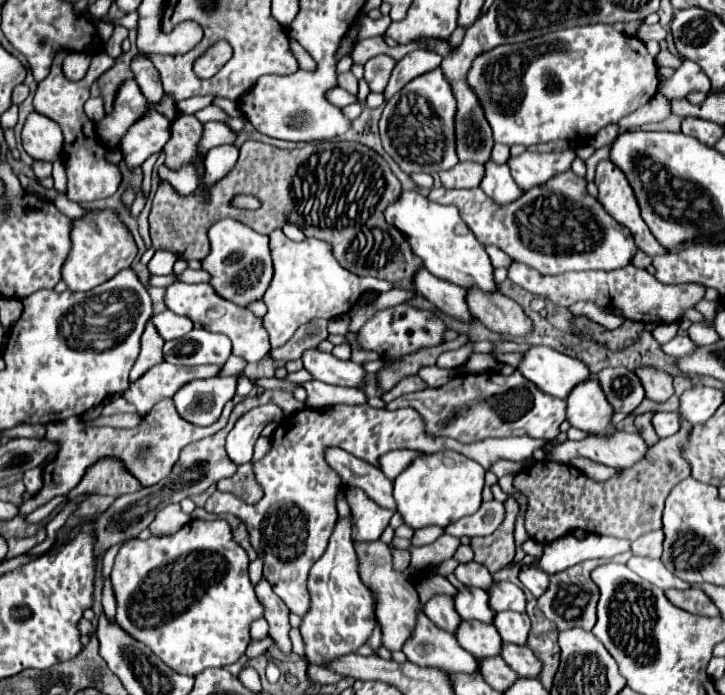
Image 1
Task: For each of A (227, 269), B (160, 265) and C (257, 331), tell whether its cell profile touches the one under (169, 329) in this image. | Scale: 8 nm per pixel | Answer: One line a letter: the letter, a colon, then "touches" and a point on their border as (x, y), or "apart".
A: apart
B: apart
C: touches (181, 314)

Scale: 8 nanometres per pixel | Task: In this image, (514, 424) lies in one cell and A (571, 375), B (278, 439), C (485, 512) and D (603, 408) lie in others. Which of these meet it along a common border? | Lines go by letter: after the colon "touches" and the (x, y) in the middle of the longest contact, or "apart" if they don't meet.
A: touches (538, 386)
B: touches (456, 438)
C: apart
D: touches (565, 409)

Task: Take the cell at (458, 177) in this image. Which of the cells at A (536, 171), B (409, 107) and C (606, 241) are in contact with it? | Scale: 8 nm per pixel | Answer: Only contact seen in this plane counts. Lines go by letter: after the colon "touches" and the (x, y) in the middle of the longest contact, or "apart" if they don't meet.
A: apart
B: touches (448, 168)
C: touches (459, 188)

